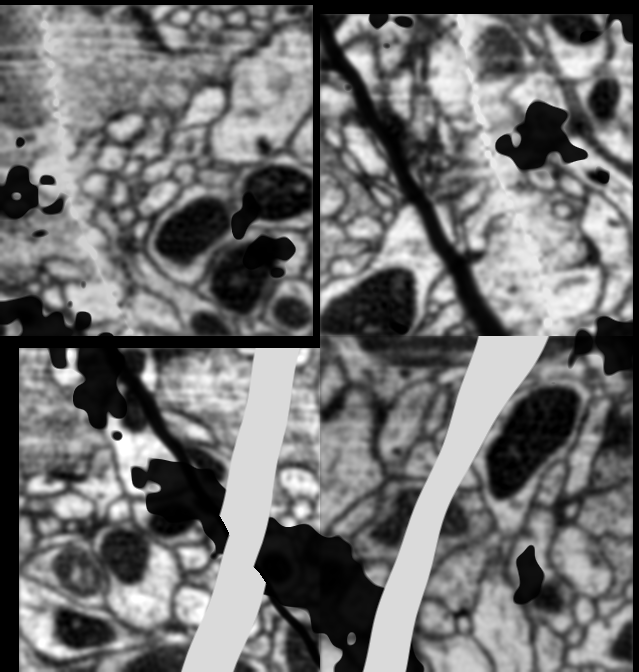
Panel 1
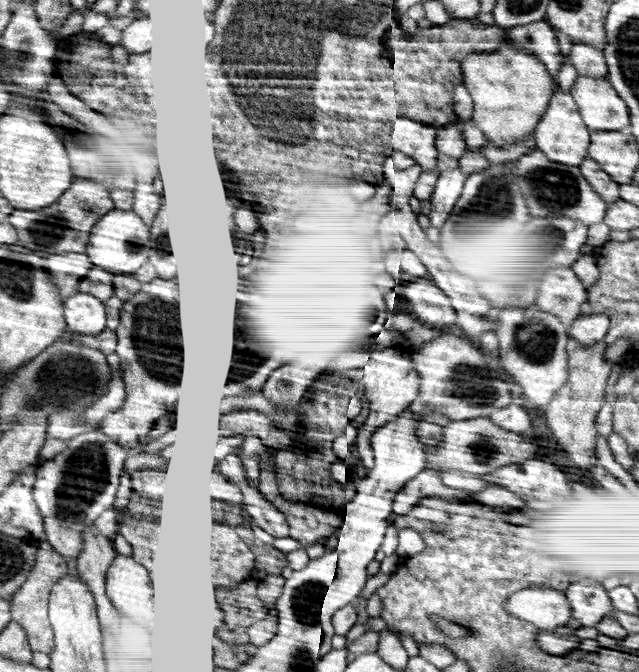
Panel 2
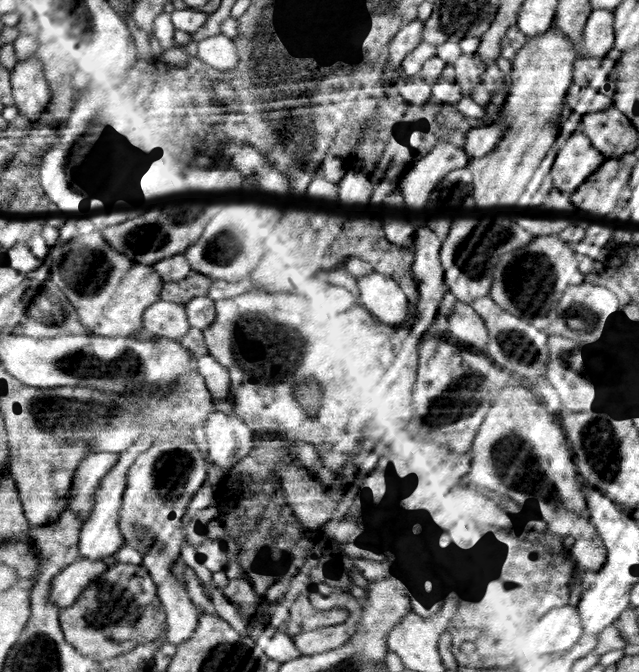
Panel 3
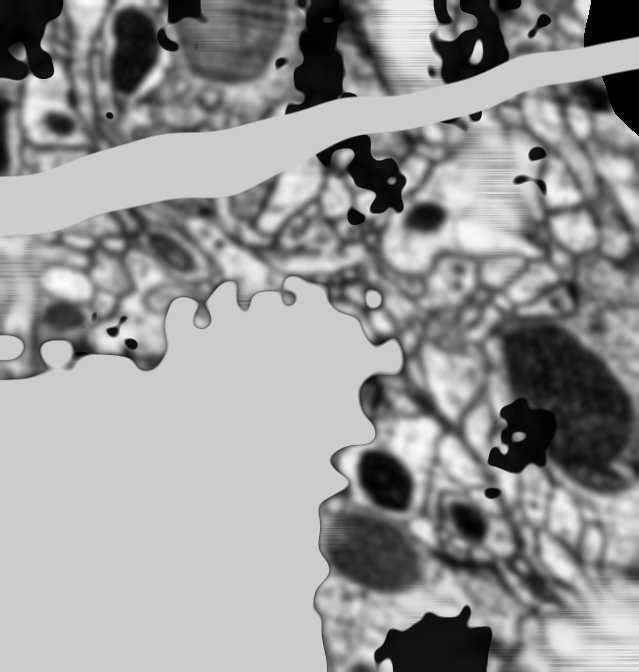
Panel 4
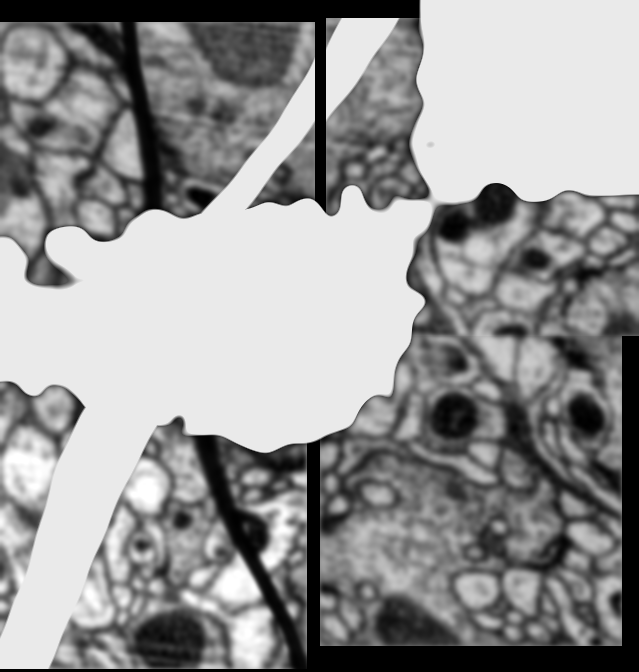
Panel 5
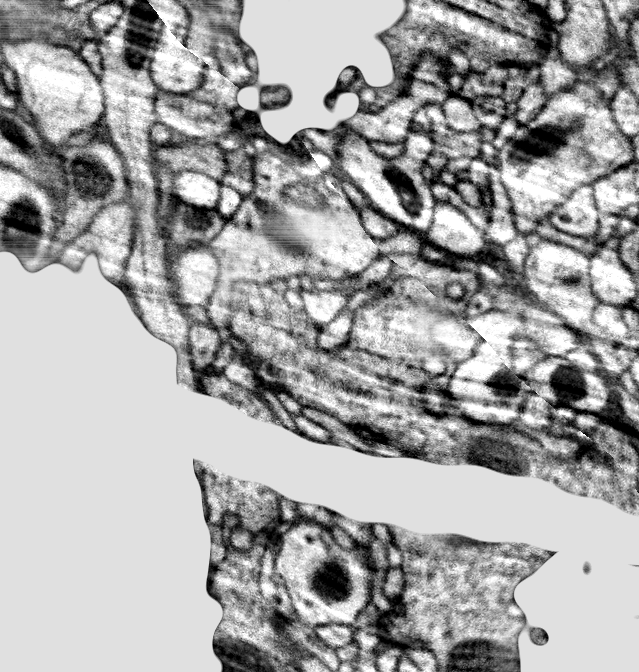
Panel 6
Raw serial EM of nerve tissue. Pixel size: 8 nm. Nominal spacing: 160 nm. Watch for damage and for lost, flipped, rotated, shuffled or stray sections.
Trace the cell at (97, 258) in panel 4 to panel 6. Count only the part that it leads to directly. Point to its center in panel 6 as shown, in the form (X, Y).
(240, 176)

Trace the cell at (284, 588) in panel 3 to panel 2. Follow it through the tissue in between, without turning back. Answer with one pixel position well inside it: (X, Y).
(241, 606)

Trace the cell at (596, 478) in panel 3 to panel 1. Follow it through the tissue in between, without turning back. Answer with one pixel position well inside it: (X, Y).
(618, 125)

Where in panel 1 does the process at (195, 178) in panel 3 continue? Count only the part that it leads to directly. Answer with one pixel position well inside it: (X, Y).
(297, 482)

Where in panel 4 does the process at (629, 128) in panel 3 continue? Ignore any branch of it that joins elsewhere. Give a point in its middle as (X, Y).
(559, 189)

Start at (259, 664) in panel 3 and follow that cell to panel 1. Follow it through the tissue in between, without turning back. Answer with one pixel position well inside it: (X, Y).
(549, 598)

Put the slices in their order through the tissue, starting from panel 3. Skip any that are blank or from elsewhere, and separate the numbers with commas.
3, 1, 2, 5, 6, 4

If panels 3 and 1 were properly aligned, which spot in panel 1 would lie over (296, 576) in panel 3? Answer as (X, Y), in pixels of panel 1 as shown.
(339, 202)

